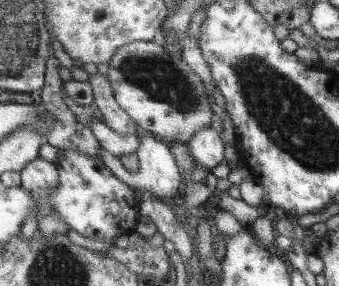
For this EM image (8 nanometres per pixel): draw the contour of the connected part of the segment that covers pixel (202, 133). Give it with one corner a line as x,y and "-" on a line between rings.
210,128
197,130
188,140
187,146
189,154
193,156
198,167
203,166
206,169
212,169
224,161
223,140
219,138
217,132

